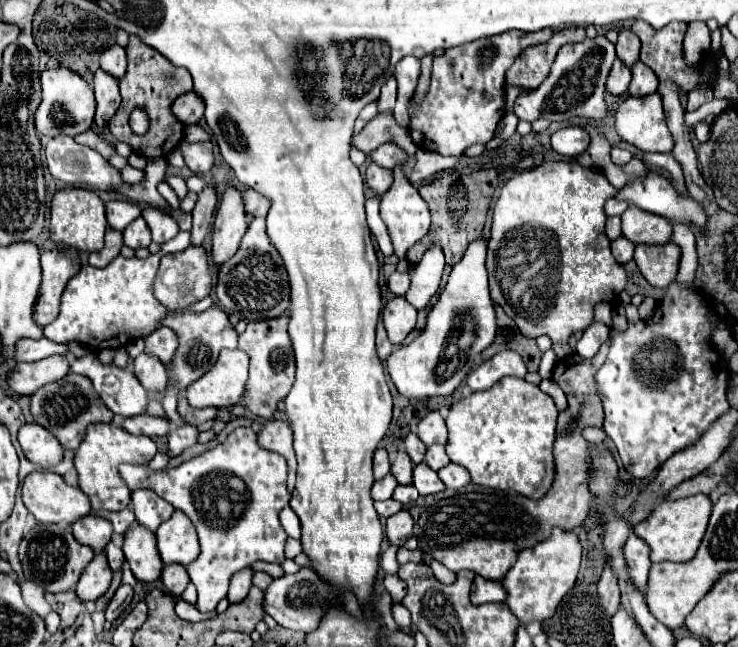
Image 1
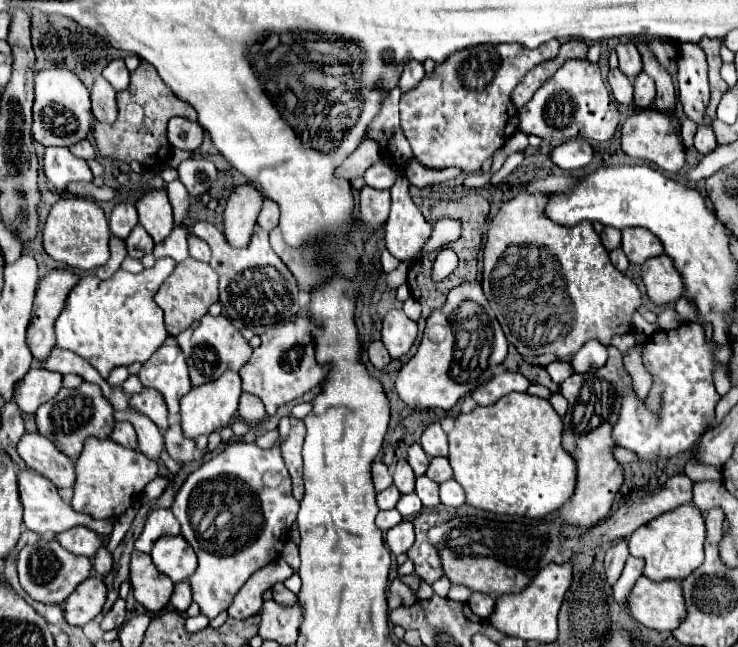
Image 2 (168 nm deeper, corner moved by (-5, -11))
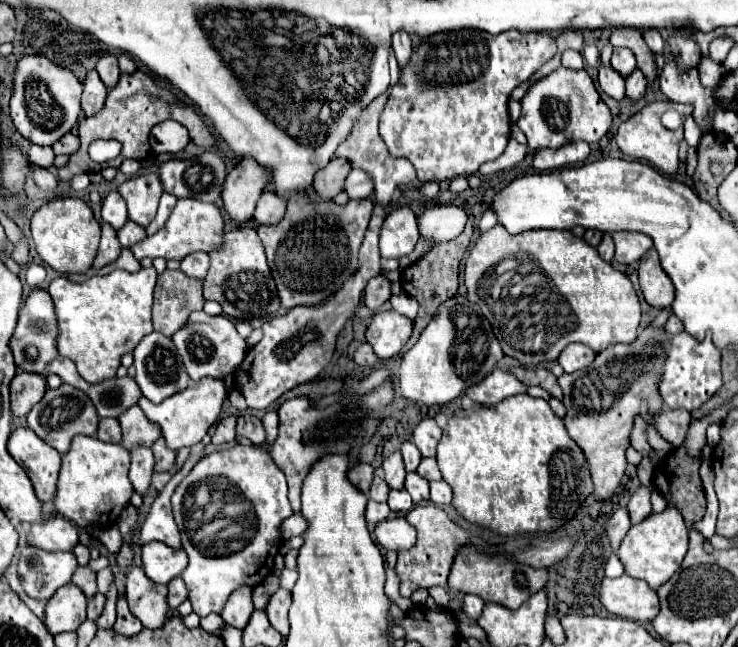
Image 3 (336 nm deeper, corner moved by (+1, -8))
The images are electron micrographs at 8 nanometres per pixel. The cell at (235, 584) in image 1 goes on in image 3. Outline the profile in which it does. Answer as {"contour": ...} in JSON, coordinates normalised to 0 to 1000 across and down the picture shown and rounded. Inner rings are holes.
{"contour":[[[321,909],[321,915],[316,915],[316,921],[310,921],[299,955],[305,958],[305,964],[318,968],[318,971],[332,971],[340,949],[343,949],[343,927],[340,927],[340,909]]]}

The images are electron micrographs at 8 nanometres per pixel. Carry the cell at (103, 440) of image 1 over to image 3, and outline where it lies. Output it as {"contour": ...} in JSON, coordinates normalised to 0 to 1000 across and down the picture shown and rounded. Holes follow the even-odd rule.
{"contour":[[[102,674],[96,696],[85,702],[85,717],[80,730],[77,767],[75,767],[75,788],[99,810],[115,816],[121,810],[134,807],[131,813],[153,813],[164,788],[175,779],[180,764],[180,748],[175,742],[175,699],[161,686],[137,683],[129,674]],[[142,782],[142,791],[134,785]]]}

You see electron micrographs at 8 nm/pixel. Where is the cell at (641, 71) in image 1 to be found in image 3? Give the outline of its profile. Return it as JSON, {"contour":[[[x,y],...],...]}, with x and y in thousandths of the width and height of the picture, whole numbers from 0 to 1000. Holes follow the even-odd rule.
{"contour":[[[858,108],[847,124],[850,124],[850,151],[855,151],[860,158],[869,155],[874,139],[877,139],[877,124],[874,124],[871,111],[869,108]]]}

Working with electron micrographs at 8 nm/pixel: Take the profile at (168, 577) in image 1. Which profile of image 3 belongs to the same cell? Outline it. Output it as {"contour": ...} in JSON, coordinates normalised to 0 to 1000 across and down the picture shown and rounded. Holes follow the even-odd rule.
{"contour":[[[237,893],[234,900],[229,900],[229,903],[226,903],[226,909],[229,909],[229,921],[226,921],[229,940],[232,940],[232,943],[237,943],[245,930],[251,930],[251,927],[253,927],[253,909],[251,909],[251,903],[248,903],[248,896],[245,896],[245,893]]]}

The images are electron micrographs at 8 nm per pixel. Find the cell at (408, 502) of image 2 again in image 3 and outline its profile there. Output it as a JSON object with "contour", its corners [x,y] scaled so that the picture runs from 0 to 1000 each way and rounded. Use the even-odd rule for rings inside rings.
{"contour":[[[530,757],[524,779],[538,794],[549,794],[549,791],[554,791],[560,785],[560,773],[557,773],[551,757]]]}

